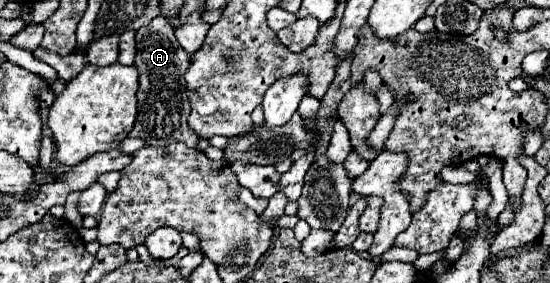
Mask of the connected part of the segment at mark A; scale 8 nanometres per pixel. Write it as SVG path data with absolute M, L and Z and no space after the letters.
M156 16L148 26L142 26L136 32L136 62L140 70L140 88L138 88L138 116L130 132L132 138L142 138L150 146L166 146L172 142L184 142L188 148L198 146L198 136L188 126L190 102L186 96L184 74L190 66L188 54L182 50L174 36L172 24L164 16Z

